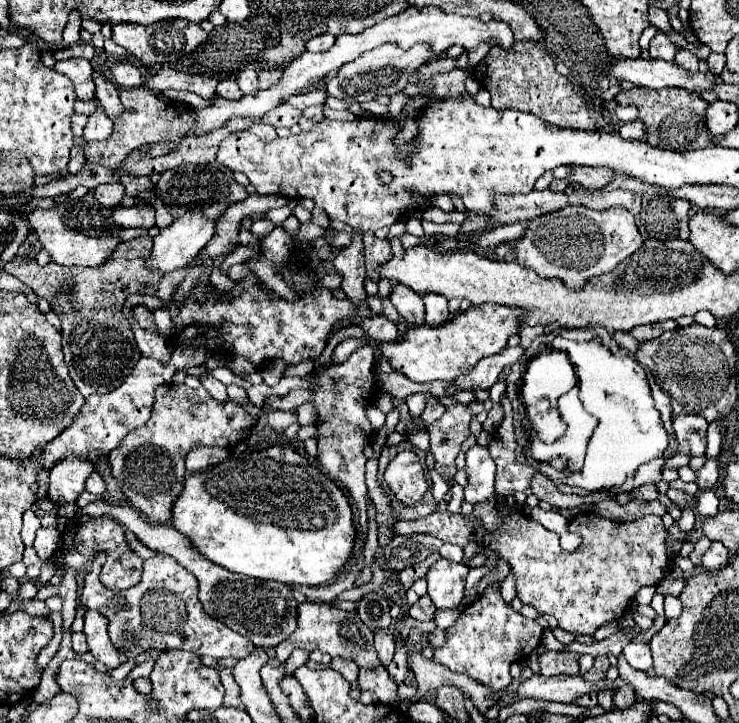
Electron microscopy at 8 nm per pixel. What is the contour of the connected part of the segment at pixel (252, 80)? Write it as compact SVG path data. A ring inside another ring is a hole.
M255 63L245 65L245 67L237 73L237 83L239 83L239 87L241 87L241 91L243 91L245 95L251 95L251 93L257 93L257 91L259 91L257 67L255 67Z

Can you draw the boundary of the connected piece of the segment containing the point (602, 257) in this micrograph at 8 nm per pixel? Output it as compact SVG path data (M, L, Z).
M571 205L527 223L523 237L515 243L515 261L533 269L539 277L561 279L569 291L581 291L589 279L611 273L641 245L643 239L637 231L635 217L627 209L593 211Z

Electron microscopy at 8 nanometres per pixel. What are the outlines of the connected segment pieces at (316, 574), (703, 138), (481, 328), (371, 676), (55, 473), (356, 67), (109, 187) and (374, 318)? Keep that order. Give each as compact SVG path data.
M283 445L251 451L187 477L171 519L213 563L287 585L333 581L355 547L353 511L343 489L301 453Z
M635 87L629 91L621 91L615 101L619 105L633 105L639 111L639 119L645 125L647 141L653 147L661 149L673 149L673 151L691 151L713 145L713 135L709 129L705 129L705 107L707 101L695 97L691 91L669 87L669 89L647 89L647 87Z
M473 305L467 311L457 313L451 321L439 327L419 325L409 327L401 341L397 343L381 343L381 353L389 359L391 367L397 373L403 373L407 379L415 383L429 383L435 379L451 381L461 373L467 373L477 361L499 353L507 347L507 339L517 335L519 331L519 313L517 309L509 309L503 305Z
M385 667L381 669L359 669L359 687L365 691L373 691L383 705L395 705L397 703L397 683L385 673Z
M65 457L65 461L57 463L51 471L49 499L55 505L65 505L77 501L77 497L85 491L85 481L93 473L93 463L79 457Z
M381 45L381 47L373 49L371 53L361 55L361 59L357 59L357 61L345 63L343 69L339 69L337 77L329 79L325 83L325 87L327 87L329 95L343 99L347 103L357 101L357 97L361 101L367 101L377 95L395 95L405 89L409 75L415 69L419 69L421 65L429 63L431 59L435 59L435 55L429 49L429 45L413 45L411 49L401 49L397 45Z
M105 183L99 185L93 195L103 207L117 207L125 197L125 189L121 183Z
M371 315L359 323L359 327L377 341L395 341L397 339L397 325L387 319L385 315Z

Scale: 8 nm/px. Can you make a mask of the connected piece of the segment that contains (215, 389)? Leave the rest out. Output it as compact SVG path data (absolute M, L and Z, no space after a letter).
M203 375L203 377L201 377L201 383L203 383L203 387L213 395L215 401L221 401L221 403L229 401L229 397L227 397L227 387L225 387L221 381L217 381L215 377Z

